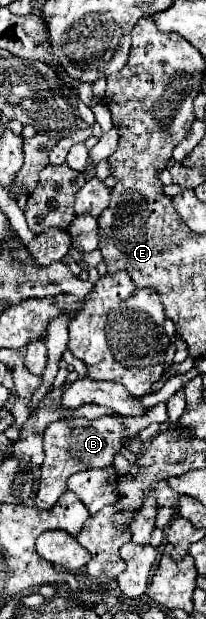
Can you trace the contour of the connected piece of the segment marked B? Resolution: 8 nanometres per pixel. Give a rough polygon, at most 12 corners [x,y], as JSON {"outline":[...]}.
{"outline":[[165,403],[141,417],[63,419],[45,429],[37,507],[73,473],[109,467],[125,437],[165,423]]}

